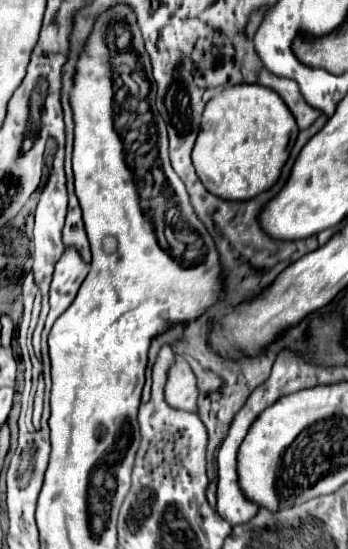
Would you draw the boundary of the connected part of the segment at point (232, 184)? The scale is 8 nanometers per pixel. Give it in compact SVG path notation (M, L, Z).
M241 83L217 91L205 105L201 129L191 153L201 183L221 199L251 199L269 189L289 157L295 119L275 91L257 83Z

